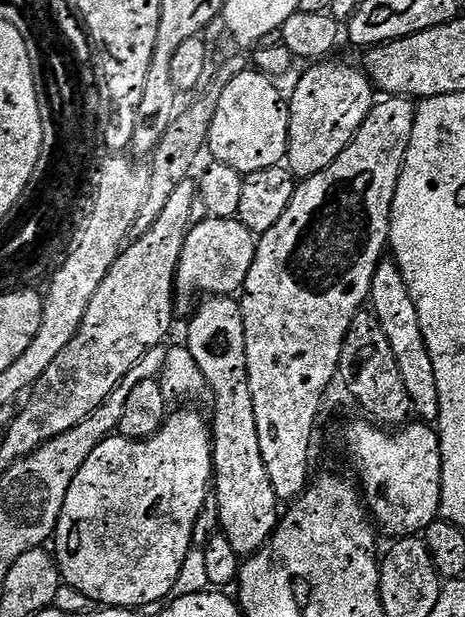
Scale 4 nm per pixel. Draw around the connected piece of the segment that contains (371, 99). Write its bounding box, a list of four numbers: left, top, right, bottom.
[288,58,376,177]

